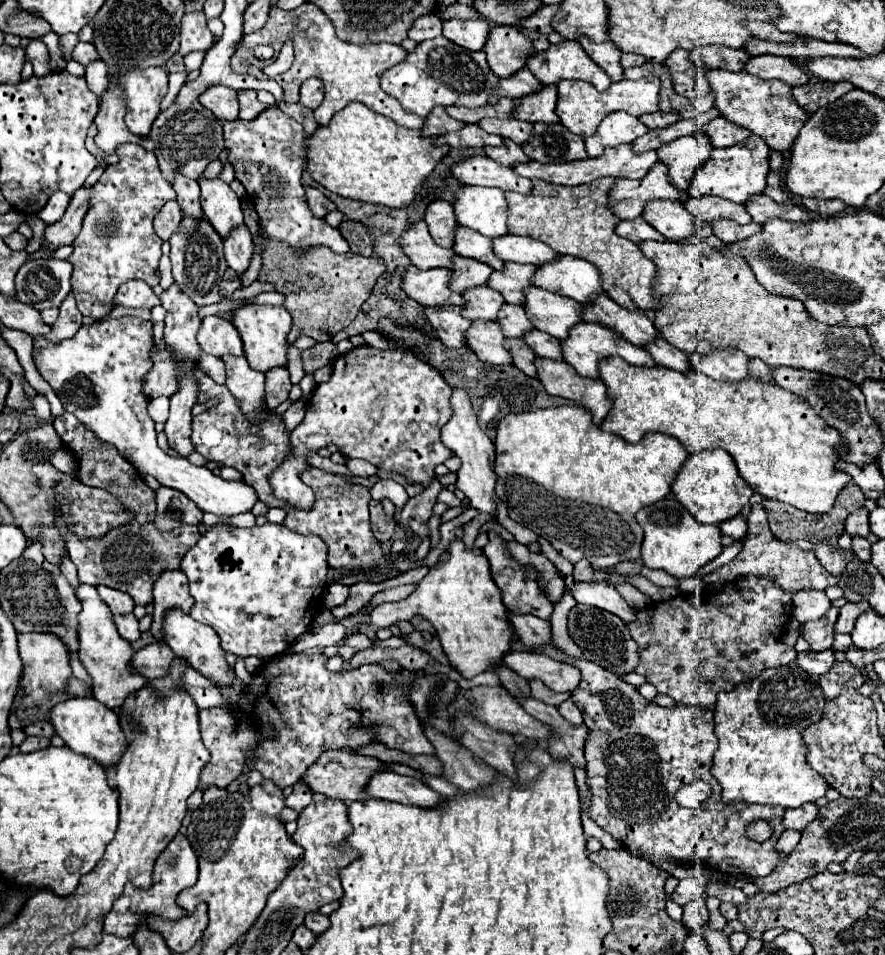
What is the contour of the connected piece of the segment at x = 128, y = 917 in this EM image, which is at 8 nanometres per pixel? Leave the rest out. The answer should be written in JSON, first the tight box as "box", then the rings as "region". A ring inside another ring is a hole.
{"box":[105,834,197,936],"region":[[[177,834],[171,844],[161,852],[161,856],[157,858],[155,862],[155,868],[153,868],[153,886],[143,890],[143,888],[135,888],[131,882],[125,886],[123,894],[115,900],[111,912],[107,914],[105,918],[105,928],[109,934],[119,934],[119,936],[131,936],[135,932],[135,926],[139,924],[139,920],[147,914],[157,914],[157,916],[163,916],[163,918],[179,918],[179,916],[185,916],[187,912],[177,906],[177,894],[195,884],[197,880],[197,856],[189,844],[189,840],[183,836],[183,834]]]}

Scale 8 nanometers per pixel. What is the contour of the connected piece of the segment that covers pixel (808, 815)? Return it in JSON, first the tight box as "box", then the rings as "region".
{"box":[783,804,819,830],"region":[[[803,804],[799,808],[791,808],[791,810],[785,810],[785,816],[783,816],[783,824],[785,828],[795,828],[795,830],[801,830],[805,828],[809,822],[813,822],[819,814],[819,808],[815,804]]]}

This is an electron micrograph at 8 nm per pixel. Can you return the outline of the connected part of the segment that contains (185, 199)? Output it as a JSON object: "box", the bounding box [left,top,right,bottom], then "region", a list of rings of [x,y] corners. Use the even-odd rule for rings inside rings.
{"box":[171,172,203,218],"region":[[[173,172],[171,186],[177,192],[177,202],[179,202],[181,210],[189,216],[199,218],[199,214],[203,214],[203,212],[201,212],[201,204],[199,204],[199,184],[197,184],[197,180],[191,180],[191,178],[183,176],[181,172]]]}

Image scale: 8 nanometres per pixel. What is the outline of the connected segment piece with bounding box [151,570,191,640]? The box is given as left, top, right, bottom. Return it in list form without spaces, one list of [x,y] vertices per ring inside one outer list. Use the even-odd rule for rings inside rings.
[[[163,570],[161,576],[153,584],[153,624],[151,624],[151,634],[161,640],[159,636],[159,616],[163,616],[165,608],[171,608],[175,604],[177,608],[183,608],[189,612],[191,608],[191,594],[187,592],[187,576],[183,570]]]

